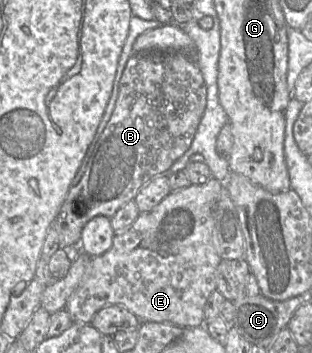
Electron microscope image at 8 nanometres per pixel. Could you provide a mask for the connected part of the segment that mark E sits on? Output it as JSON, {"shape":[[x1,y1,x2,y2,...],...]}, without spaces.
{"shape":[[211,177,204,184,190,184,181,190,171,191,152,210,140,213,138,218,128,228,115,233,112,247,104,254,91,258,79,285,67,300,64,309,69,313,73,323,91,324,94,315,100,309,108,305,122,305,132,312,140,322,171,323,181,328,203,326,205,324,204,306,210,294,216,290,216,270,222,260,214,246,213,207,219,200,224,186,225,183]]}

